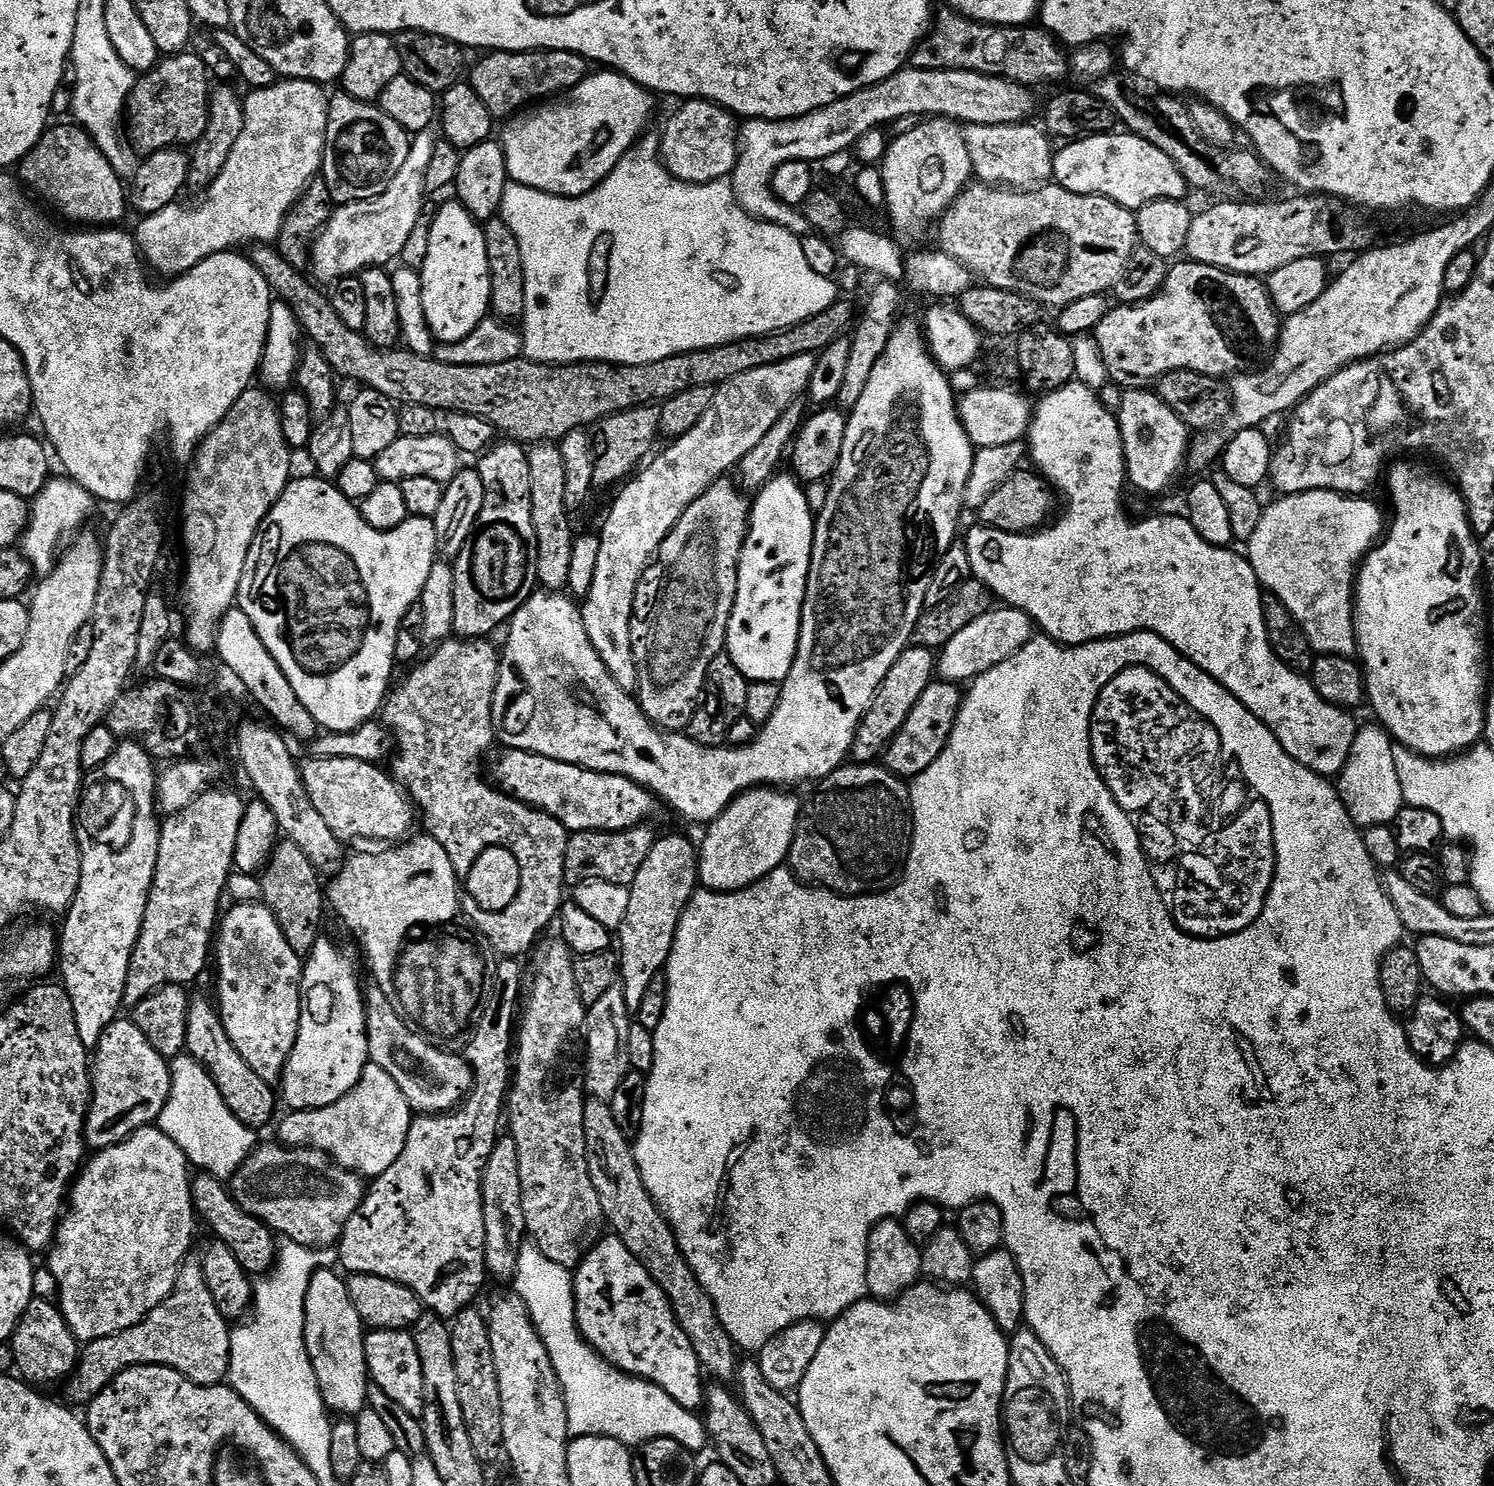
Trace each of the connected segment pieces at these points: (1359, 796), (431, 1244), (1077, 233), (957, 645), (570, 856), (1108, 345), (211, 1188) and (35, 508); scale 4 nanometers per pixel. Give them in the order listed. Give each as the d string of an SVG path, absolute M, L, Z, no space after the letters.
M1361 727L1356 741L1338 777L1338 791L1348 816L1361 829L1391 825L1400 809L1405 807L1398 770L1394 766L1394 741L1383 728Z
M490 1012L483 1013L477 1021L473 1031L473 1038L467 1048L464 1050L465 1057L469 1067L473 1070L473 1088L469 1093L466 1103L447 1113L422 1114L415 1117L412 1121L410 1133L407 1135L406 1146L402 1154L380 1176L375 1177L376 1184L367 1189L363 1202L360 1203L360 1209L348 1219L348 1224L344 1228L344 1235L338 1241L340 1248L340 1260L344 1263L343 1271L348 1274L370 1274L378 1278L393 1280L399 1284L411 1288L414 1295L424 1305L425 1309L436 1313L441 1318L455 1318L459 1312L464 1311L473 1303L472 1300L484 1288L484 1279L490 1276L487 1264L484 1263L484 1239L486 1238L486 1226L484 1225L484 1167L486 1167L490 1154L496 1149L496 1143L500 1137L498 1124L503 1123L506 1110L506 1101L509 1095L510 1081L510 1062L512 1064L512 1047L514 1044L514 1026L508 1022L498 1023L496 1017L490 1015Z
M1055 182L1032 192L1005 190L991 183L973 183L965 187L960 197L940 217L938 227L939 251L951 256L963 267L965 264L980 279L977 281L989 288L1022 294L1041 306L1049 304L1053 310L1078 302L1078 298L1098 296L1114 289L1138 248L1133 209L1123 208L1105 196L1074 194Z
M994 606L986 614L974 618L970 626L958 630L958 634L944 644L938 656L939 679L944 682L971 682L994 666L1006 662L1006 658L1018 654L1018 650L1025 648L1033 639L1034 622L1025 612L1007 606Z
M648 826L627 828L625 832L571 833L564 859L564 879L573 885L583 884L585 880L605 880L611 884L631 886L657 839L657 833L652 833Z
M1173 263L1169 267L1164 285L1148 300L1109 307L1102 322L1098 322L1094 339L1100 347L1109 381L1113 385L1121 384L1124 390L1144 390L1151 385L1148 384L1151 380L1152 383L1159 381L1160 377L1174 370L1228 378L1249 371L1260 356L1260 348L1271 353L1277 347L1282 320L1263 279L1227 272L1209 264L1183 263Z
M200 1176L192 1180L192 1202L199 1219L212 1227L217 1241L225 1243L234 1257L249 1274L267 1274L272 1271L278 1255L278 1240L271 1228L263 1224L257 1216L251 1216L236 1203L231 1191L215 1180L217 1177Z
M71 478L56 479L49 479L47 486L31 501L31 521L22 537L22 551L28 557L29 564L40 574L47 573L53 567L54 557L61 547L60 539L67 532L75 533L80 530L75 528L80 528L87 522L88 515L92 512L92 504L94 505L94 497L87 488Z

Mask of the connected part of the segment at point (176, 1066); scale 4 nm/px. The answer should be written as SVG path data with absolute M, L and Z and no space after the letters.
M187 1054L170 1060L172 1085L158 1127L183 1150L189 1165L213 1164L215 1171L234 1174L257 1147L257 1133L248 1128L226 1106L212 1076L198 1061Z

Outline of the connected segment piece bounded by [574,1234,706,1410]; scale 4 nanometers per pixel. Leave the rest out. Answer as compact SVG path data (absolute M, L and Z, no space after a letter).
M605 1235L588 1251L574 1272L574 1295L576 1325L605 1360L629 1376L639 1376L666 1390L681 1410L705 1407L706 1380L690 1338L677 1322L668 1295L619 1236Z

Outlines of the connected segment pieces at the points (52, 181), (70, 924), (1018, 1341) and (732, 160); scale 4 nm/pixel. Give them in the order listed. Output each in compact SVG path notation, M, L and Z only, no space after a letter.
M72 124L52 126L45 131L44 137L20 161L19 179L38 195L45 196L66 219L73 220L68 221L73 225L119 225L119 220L130 210L125 181L112 169L112 163L88 133Z
M131 738L117 743L112 757L106 761L102 770L92 770L87 773L86 783L83 785L82 795L80 797L78 823L76 826L77 842L80 844L80 888L76 892L76 897L72 899L72 907L68 909L64 920L64 932L62 928L62 937L58 948L58 972L64 975L62 987L68 991L68 997L72 1000L74 1006L74 1018L78 1022L78 1034L82 1042L88 1049L95 1049L96 1045L104 1036L104 1031L111 1026L112 1021L117 1019L119 1008L124 1004L124 991L128 981L128 971L132 955L136 949L136 943L142 930L142 922L146 914L148 905L148 895L152 893L152 880L156 876L156 863L158 862L158 850L160 849L160 833L162 831L161 821L156 821L158 817L158 801L156 798L156 785L158 783L157 769L152 769L154 765L153 757L148 755L143 743L137 742Z
M1029 1328L1019 1329L1011 1337L1008 1353L1008 1382L1005 1393L1007 1398L1004 1407L1004 1428L1007 1441L1013 1442L1016 1450L1030 1460L1044 1458L1055 1445L1058 1445L1058 1436L1060 1436L1062 1426L1065 1426L1066 1413L1072 1409L1071 1392L1066 1375L1058 1367L1044 1344L1037 1341L1036 1333Z
M688 98L683 101L684 104L672 117L668 120L668 125L664 128L664 156L662 155L662 163L673 176L677 176L679 180L685 180L688 184L709 184L715 180L723 180L731 177L736 170L736 163L740 161L740 137L738 135L738 120L733 113L728 109L723 108L721 104L711 104L709 100L697 100L695 98Z

